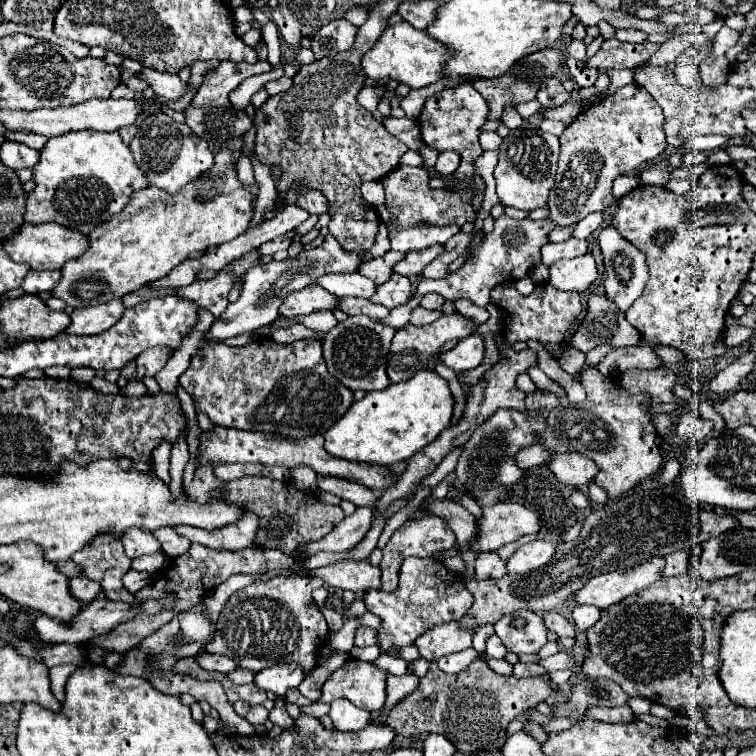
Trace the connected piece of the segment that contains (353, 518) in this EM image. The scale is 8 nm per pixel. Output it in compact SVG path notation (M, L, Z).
M358 507L350 517L346 517L336 531L332 531L332 535L326 535L324 539L320 539L320 543L308 543L308 547L302 547L296 553L318 553L318 551L348 551L354 545L358 545L364 535L368 533L370 525L372 525L372 515L374 511L368 507Z

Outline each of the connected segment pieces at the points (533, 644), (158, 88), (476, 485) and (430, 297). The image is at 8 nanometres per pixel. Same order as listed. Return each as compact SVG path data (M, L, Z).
M514 611L494 623L494 631L504 647L516 655L538 653L546 645L546 625L540 615L532 611Z
M146 67L136 75L142 81L146 81L148 87L154 91L154 95L158 95L162 101L178 101L188 91L188 85L182 83L178 79L178 75L162 75L162 73L146 69Z
M536 391L534 395L526 397L526 407L528 411L536 411L542 409L542 415L534 421L526 421L526 413L520 415L520 411L496 411L496 415L492 419L488 419L488 423L484 423L484 427L480 427L480 431L472 433L472 439L464 445L464 453L456 465L456 475L458 475L458 483L470 493L470 497L474 497L478 501L480 507L488 507L492 503L498 503L500 499L506 499L506 487L510 487L512 483L518 483L524 475L524 471L520 467L516 467L514 463L514 455L522 449L528 447L532 443L536 443L536 431L544 429L544 419L548 415L548 411L552 407L558 405L558 397L550 391Z
M426 293L422 299L420 299L420 307L424 307L424 309L442 309L442 305L444 305L444 297L440 297L440 295L436 295L436 293Z

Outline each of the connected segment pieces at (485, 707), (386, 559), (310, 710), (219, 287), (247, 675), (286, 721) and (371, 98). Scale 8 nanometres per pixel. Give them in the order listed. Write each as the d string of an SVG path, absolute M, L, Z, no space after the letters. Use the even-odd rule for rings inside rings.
M476 659L460 675L448 675L430 663L428 673L420 679L420 685L406 695L386 717L388 727L402 737L426 737L428 733L444 735L458 751L476 753L488 749L500 749L506 743L506 727L524 709L536 707L552 693L550 677L516 679L494 673L484 659Z
M424 515L422 519L406 521L386 543L380 563L382 571L398 573L406 557L432 557L438 551L456 545L456 537L444 519Z
M314 701L308 707L302 707L302 713L310 715L310 717L318 717L318 719L324 717L324 715L328 715L328 711L330 711L330 705L324 703L324 701Z
M254 249L246 253L242 259L234 261L230 267L220 271L214 279L210 281L194 281L188 287L176 289L174 293L182 299L188 299L196 303L200 309L210 311L214 317L220 317L228 306L228 291L232 289L234 281L248 271L248 267L254 267L258 263L260 253Z
M236 669L236 671L232 671L228 677L232 679L232 683L244 685L244 683L252 683L254 677L256 677L256 673L250 671L250 669Z
M276 697L276 705L274 705L274 709L270 711L268 719L270 719L274 725L280 725L282 729L292 729L292 727L294 727L294 721L292 721L290 715L286 713L286 701L284 701L284 697Z
M372 86L364 87L357 95L357 101L368 111L371 111L376 121L382 123L382 119L386 119L380 111L377 109L377 104L379 102L379 95L386 91L386 87L375 88Z

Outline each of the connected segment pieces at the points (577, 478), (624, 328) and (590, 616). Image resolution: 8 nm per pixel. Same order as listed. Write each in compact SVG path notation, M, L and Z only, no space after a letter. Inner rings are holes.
M576 453L554 455L552 461L548 463L548 467L560 483L576 487L576 489L588 485L598 473L598 465L592 459L586 459Z
M592 293L586 305L586 317L580 321L576 333L564 341L562 349L556 355L548 353L552 359L560 359L562 353L570 347L588 353L602 343L610 343L612 347L628 347L640 343L640 333L636 327L624 321L624 313L618 313L618 307L606 295Z
M576 605L572 611L572 619L580 631L586 631L600 619L600 609L588 605Z

